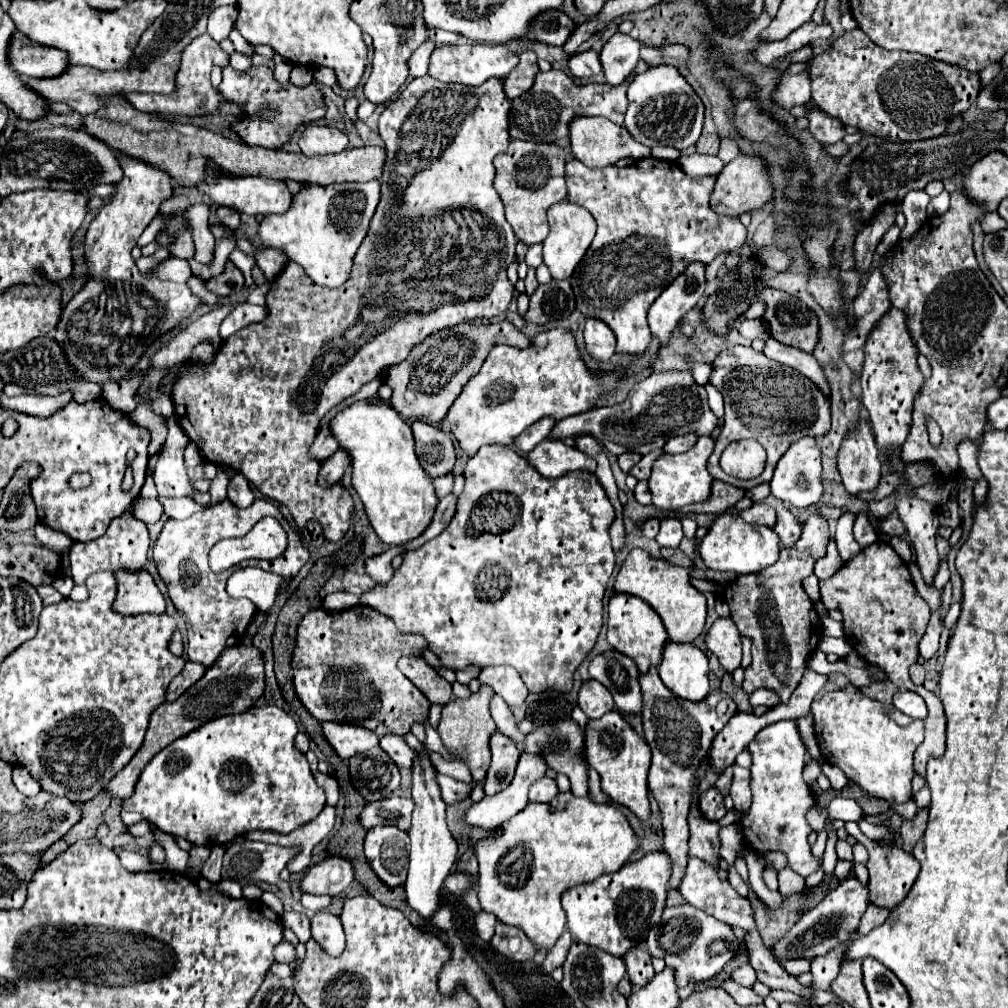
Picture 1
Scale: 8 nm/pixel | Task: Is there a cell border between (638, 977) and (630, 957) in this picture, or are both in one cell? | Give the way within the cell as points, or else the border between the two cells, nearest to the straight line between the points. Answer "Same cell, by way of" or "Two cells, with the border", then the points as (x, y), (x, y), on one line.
Same cell, by way of (636, 977)

